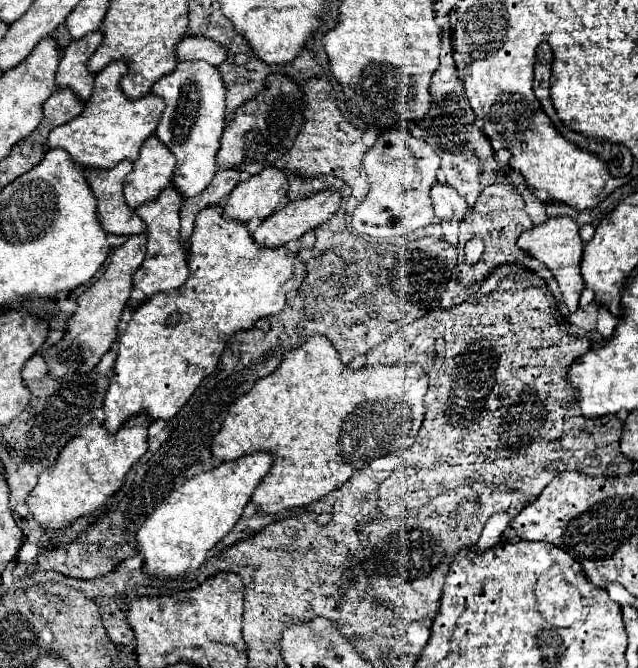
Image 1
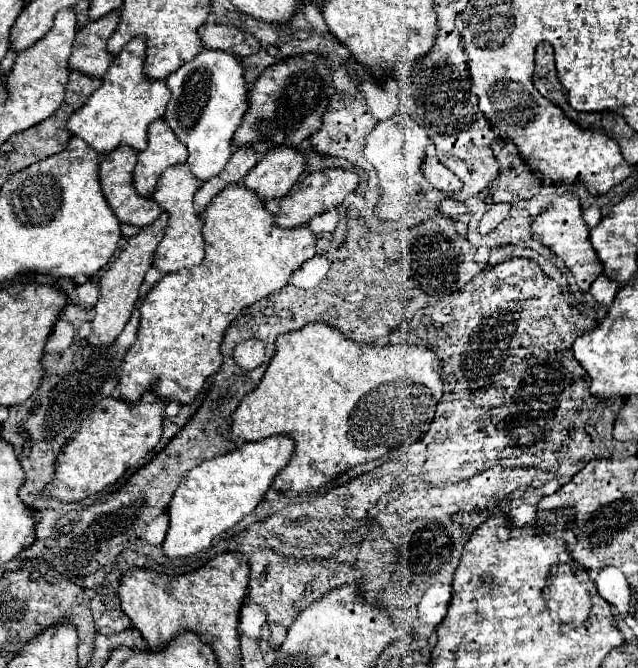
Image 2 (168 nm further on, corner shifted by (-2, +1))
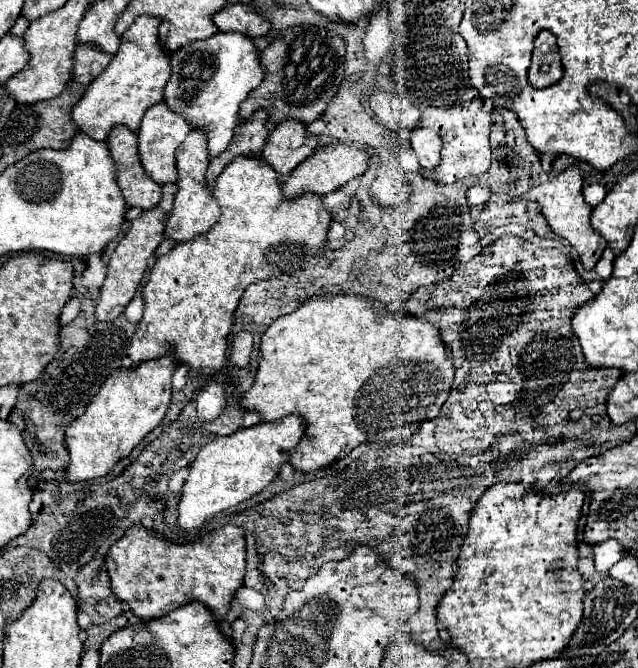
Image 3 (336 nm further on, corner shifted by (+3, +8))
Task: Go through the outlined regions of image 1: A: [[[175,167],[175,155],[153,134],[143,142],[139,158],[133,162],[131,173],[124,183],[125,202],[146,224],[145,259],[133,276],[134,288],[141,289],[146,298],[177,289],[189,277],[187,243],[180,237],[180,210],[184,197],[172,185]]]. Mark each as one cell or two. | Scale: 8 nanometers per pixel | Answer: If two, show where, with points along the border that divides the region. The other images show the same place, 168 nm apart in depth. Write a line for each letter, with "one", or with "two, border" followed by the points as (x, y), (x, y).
A: two, border (171, 184), (169, 183), (155, 198), (142, 202), (135, 209)

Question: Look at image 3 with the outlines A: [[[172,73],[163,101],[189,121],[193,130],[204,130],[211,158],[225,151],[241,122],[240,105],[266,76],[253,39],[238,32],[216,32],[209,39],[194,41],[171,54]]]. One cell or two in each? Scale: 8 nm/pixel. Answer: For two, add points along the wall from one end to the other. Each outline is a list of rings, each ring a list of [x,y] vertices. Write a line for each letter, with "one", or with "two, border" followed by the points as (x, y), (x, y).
A: one

